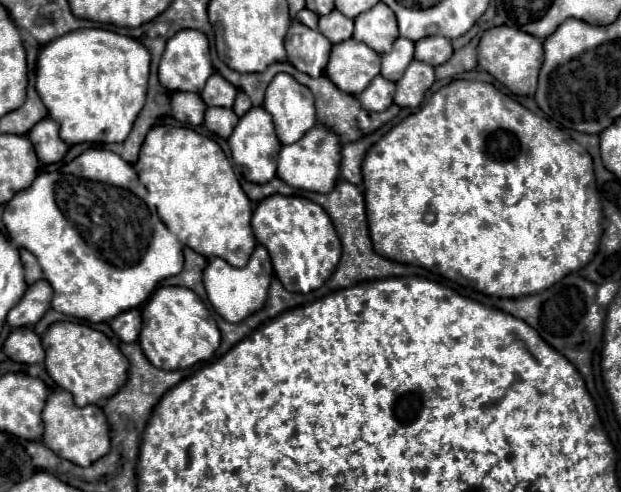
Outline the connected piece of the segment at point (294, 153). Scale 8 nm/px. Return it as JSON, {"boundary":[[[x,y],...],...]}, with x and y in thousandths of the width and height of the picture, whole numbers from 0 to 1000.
{"boundary":[[[509,254],[509,262],[499,262],[483,287],[477,287],[477,295],[457,295],[451,303],[444,352],[467,380],[531,392],[548,360],[548,283],[522,254]]]}

